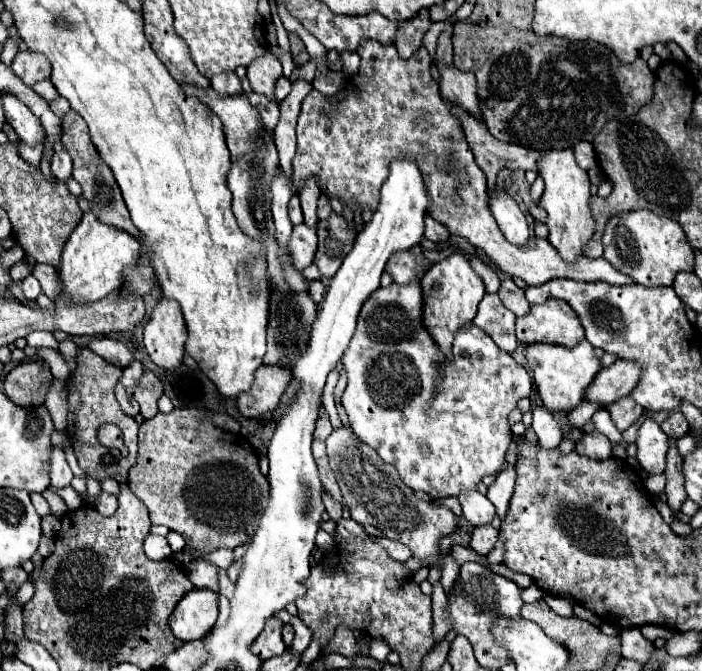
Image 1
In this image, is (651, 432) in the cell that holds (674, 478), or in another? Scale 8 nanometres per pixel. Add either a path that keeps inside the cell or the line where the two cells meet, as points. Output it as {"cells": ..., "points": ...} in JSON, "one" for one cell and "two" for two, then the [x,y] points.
{"cells":"two","points":[[664,472],[666,468],[667,452],[669,451],[670,446],[670,437]]}

